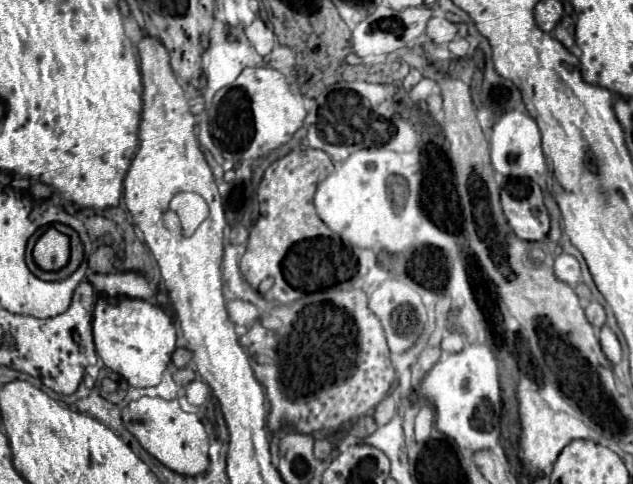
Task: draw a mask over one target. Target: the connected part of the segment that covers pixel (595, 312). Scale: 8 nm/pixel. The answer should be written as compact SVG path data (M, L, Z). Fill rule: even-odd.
M589 302L587 308L585 308L585 314L587 314L587 320L595 326L595 328L601 328L605 324L605 310L599 302Z

